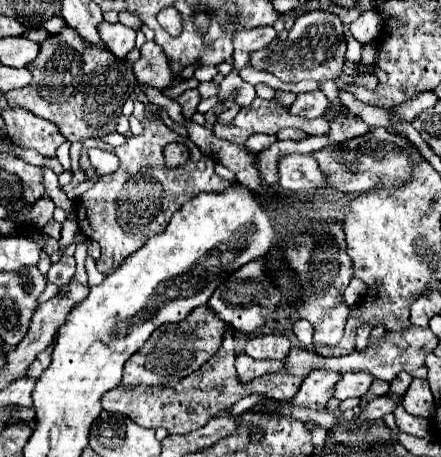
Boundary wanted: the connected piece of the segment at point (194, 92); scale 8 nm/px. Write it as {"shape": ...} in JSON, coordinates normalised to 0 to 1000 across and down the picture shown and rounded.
{"shape":[[[426,195],[426,199],[417,199],[399,221],[408,221],[413,247],[417,247],[422,256],[435,256],[435,252],[444,247],[449,225],[454,225],[454,204],[449,204],[449,195]]]}

